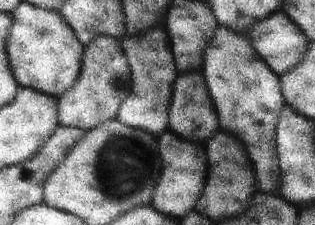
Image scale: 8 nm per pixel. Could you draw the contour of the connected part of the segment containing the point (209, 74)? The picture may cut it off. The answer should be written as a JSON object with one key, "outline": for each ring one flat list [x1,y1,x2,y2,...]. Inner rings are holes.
{"outline":[[222,25,207,45,202,71,208,79,206,83,211,97,215,98,221,129,244,141,252,161,255,161,260,191,280,195,283,168,279,158,278,131,280,114,283,107,288,106,283,92,283,77,259,56,247,34]]}

